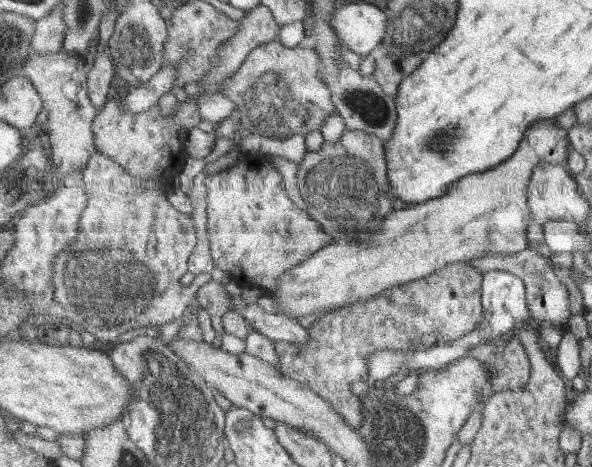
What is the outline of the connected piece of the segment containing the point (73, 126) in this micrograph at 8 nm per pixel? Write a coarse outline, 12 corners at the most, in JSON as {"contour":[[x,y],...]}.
{"contour":[[29,53],[57,190],[96,152],[83,58]]}

